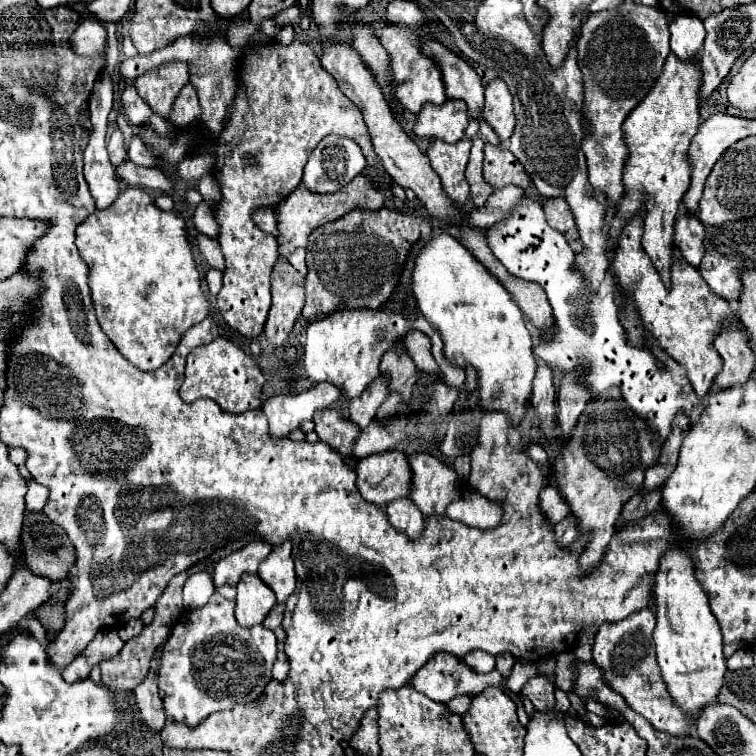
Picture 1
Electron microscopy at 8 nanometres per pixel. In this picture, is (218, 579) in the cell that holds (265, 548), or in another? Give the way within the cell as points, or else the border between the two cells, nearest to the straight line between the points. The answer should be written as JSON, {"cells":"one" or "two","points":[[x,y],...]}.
{"cells":"one","points":[[243,557]]}

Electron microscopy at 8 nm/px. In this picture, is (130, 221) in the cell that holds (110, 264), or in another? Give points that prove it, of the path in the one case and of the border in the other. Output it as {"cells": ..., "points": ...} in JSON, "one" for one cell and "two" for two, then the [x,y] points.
{"cells":"one","points":[[110,257],[120,246]]}

